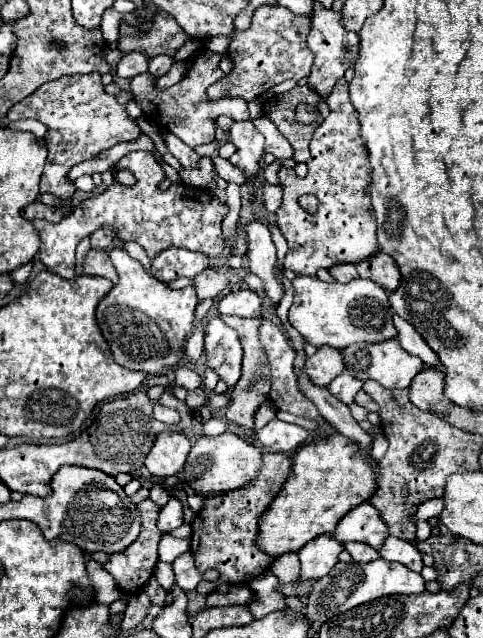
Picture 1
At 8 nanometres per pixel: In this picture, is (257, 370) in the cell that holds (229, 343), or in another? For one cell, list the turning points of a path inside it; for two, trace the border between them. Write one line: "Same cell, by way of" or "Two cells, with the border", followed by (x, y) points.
Two cells, with the border (220, 316), (221, 320), (227, 326), (230, 326), (230, 329), (236, 331), (236, 335), (238, 335), (244, 350), (240, 380), (233, 389), (229, 390)

